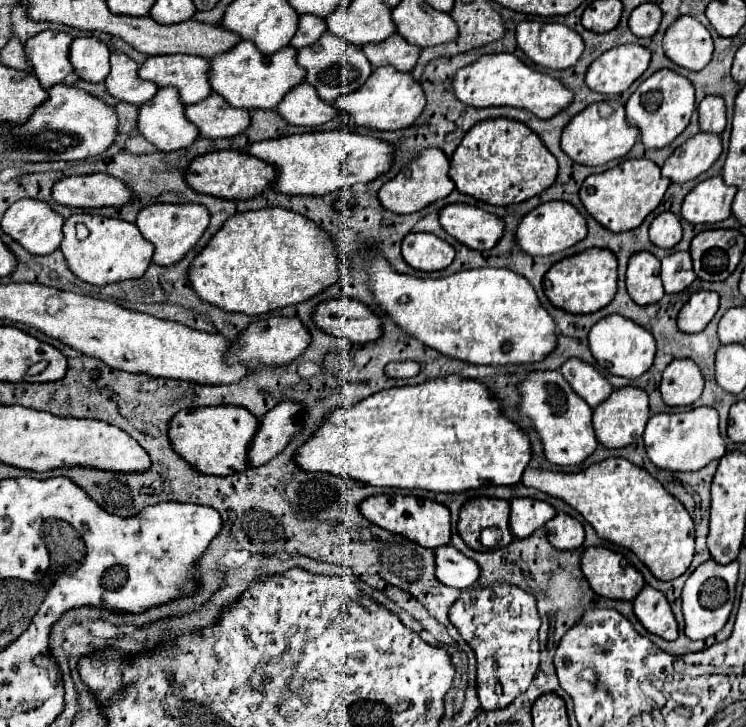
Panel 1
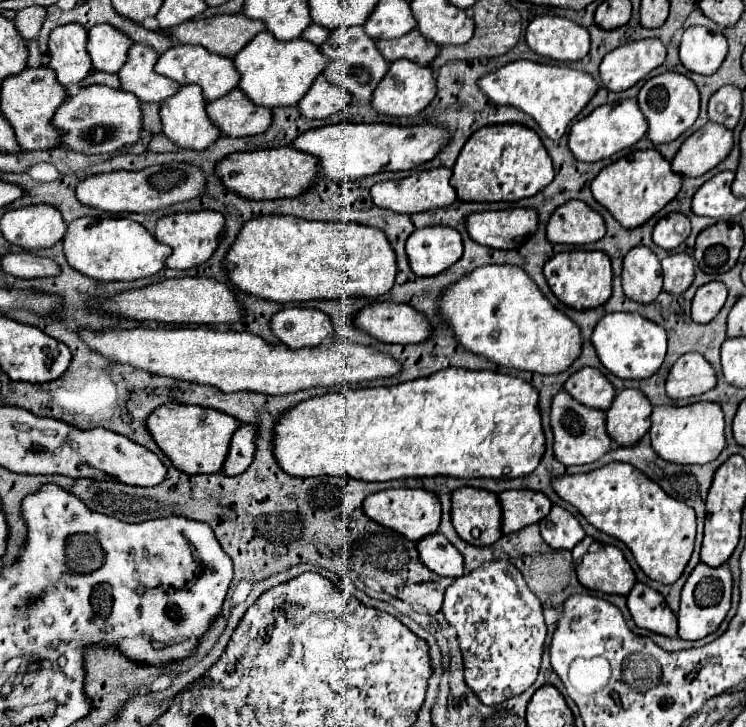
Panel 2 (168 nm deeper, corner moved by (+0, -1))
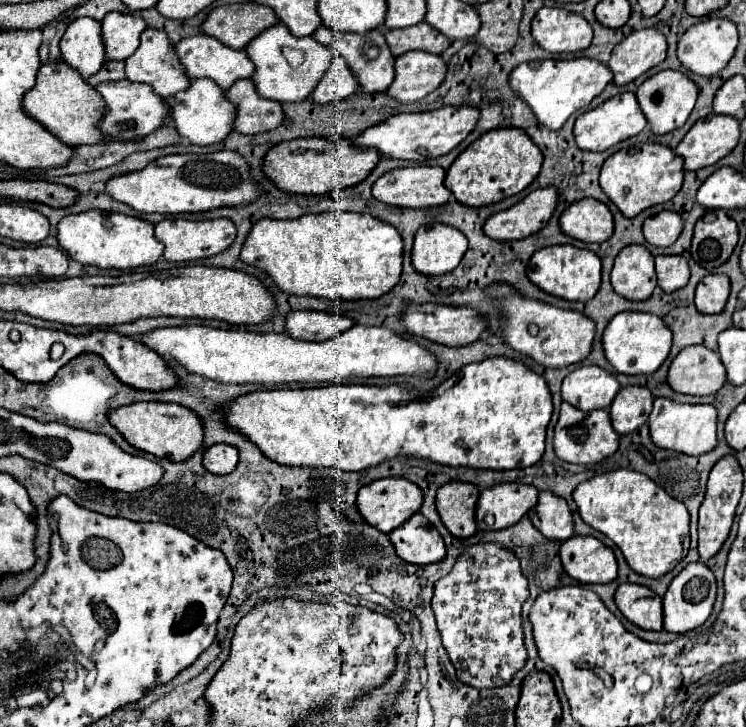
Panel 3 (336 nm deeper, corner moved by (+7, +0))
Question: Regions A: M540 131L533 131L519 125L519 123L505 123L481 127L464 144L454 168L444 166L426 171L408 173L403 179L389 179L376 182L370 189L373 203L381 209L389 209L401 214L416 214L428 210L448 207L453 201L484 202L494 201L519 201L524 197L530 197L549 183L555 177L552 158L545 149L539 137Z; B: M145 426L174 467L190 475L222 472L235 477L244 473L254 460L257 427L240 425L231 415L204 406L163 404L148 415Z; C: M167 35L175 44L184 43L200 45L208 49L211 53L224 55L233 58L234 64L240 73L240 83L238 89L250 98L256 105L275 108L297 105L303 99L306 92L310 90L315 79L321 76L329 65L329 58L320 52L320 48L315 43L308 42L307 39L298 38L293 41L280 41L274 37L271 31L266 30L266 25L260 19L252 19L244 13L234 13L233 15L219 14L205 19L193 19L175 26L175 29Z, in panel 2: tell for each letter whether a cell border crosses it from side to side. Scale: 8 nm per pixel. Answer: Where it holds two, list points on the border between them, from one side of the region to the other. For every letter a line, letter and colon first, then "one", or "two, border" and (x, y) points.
A: two, border (451, 168), (450, 183), (457, 199)
B: two, border (240, 425), (232, 433), (228, 443), (227, 454), (221, 464), (221, 471)
C: two, border (265, 30), (258, 32), (232, 57)

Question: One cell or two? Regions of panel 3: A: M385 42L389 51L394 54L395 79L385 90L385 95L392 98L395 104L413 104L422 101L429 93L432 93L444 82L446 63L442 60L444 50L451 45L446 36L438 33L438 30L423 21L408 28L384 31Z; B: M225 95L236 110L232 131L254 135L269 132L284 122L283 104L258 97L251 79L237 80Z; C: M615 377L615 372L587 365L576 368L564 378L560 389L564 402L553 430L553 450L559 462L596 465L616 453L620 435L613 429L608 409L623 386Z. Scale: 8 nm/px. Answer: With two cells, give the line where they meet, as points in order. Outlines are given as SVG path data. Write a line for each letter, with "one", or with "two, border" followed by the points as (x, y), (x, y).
A: two, border (439, 55), (417, 49), (405, 51), (395, 57)
B: one
C: two, border (564, 402), (567, 401), (574, 407), (587, 412), (598, 408), (607, 409)

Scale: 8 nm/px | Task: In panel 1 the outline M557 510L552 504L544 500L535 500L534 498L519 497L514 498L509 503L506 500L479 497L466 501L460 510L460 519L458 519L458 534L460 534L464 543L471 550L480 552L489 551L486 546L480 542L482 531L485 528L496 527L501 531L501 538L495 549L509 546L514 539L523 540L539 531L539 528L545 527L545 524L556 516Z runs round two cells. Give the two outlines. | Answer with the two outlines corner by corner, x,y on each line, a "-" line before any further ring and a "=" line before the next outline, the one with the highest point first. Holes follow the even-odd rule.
479,497
466,501
462,505
458,519
458,534
471,550
489,551
480,542
485,528
496,527
501,531
501,538
495,549
505,548
514,541
510,531
510,503
506,500
=
519,497
510,502
510,531
515,539
523,540
545,527
557,510
544,500

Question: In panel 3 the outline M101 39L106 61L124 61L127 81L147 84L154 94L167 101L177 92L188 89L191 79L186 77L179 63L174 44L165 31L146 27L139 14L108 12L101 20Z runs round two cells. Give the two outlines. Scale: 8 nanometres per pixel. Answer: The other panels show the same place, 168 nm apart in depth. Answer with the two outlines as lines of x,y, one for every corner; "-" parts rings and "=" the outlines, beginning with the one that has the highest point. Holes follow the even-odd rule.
108,12
101,20
101,39
106,61
124,61
140,44
146,23
139,14
=
146,27
140,35
140,44
137,50
127,60
124,60
127,81
147,84
152,88
154,94
167,101
172,99
177,92
188,89
191,79
186,77
173,46
174,44
165,31

